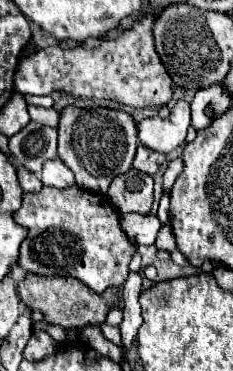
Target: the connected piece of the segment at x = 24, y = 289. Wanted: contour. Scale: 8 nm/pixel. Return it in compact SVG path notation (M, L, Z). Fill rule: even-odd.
M26 273L26 277L18 283L18 297L26 307L40 311L44 315L44 321L74 331L84 329L88 325L104 323L108 311L120 301L118 289L106 289L106 293L98 295L74 277L42 277L32 273Z

